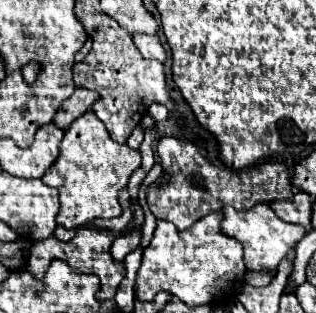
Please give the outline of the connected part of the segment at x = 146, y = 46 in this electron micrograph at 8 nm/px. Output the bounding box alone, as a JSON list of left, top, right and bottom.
[133,35,167,61]

